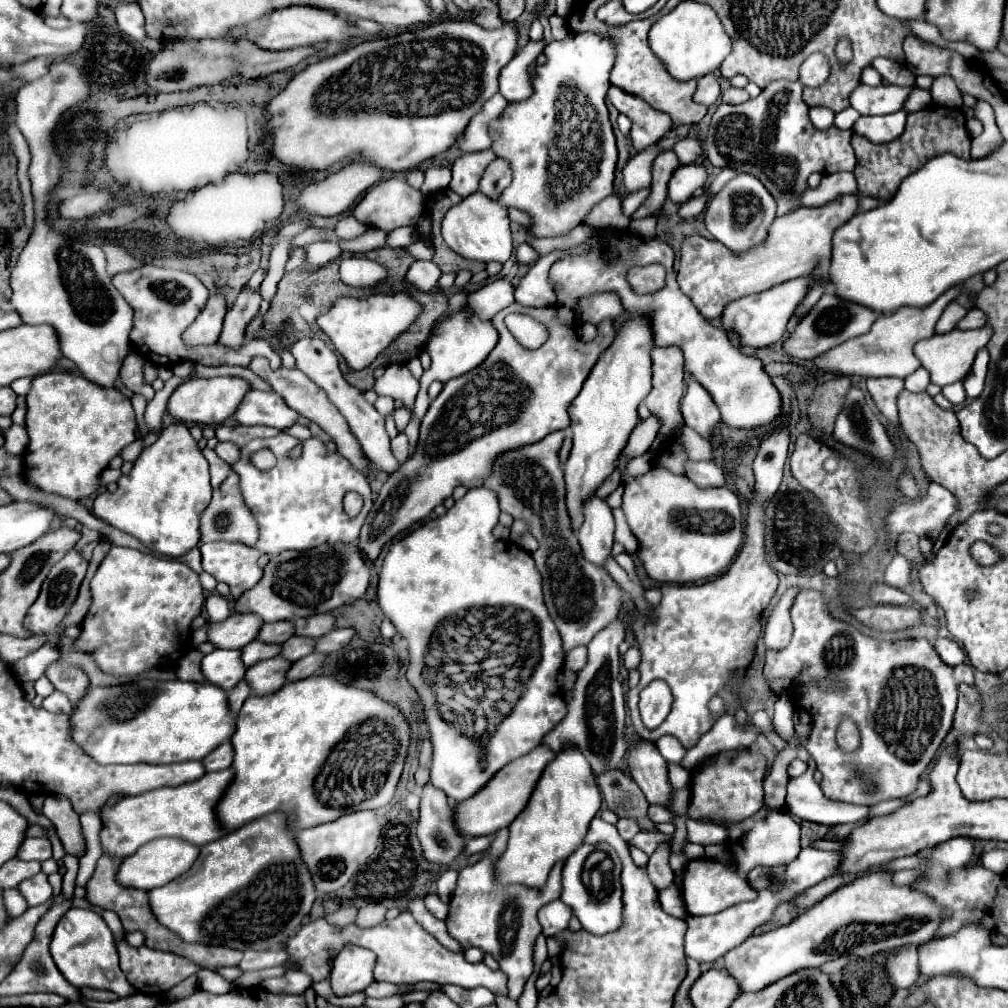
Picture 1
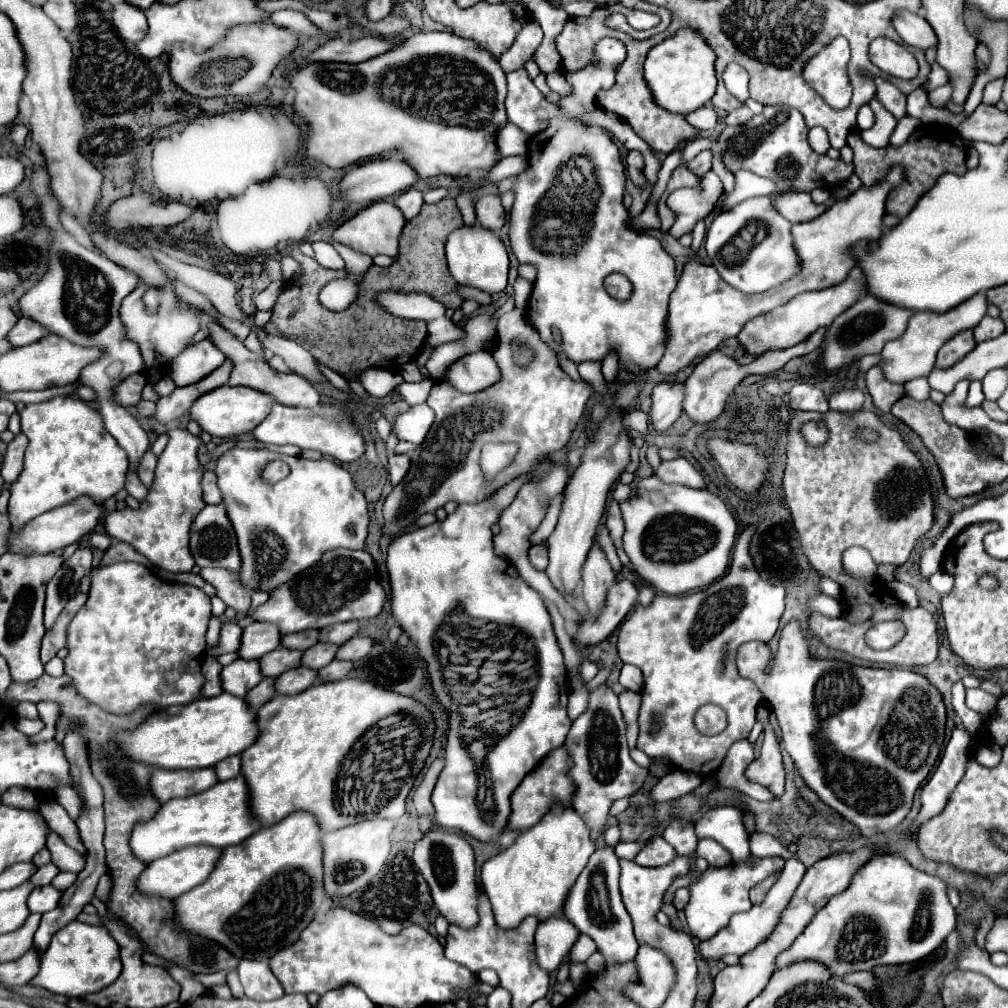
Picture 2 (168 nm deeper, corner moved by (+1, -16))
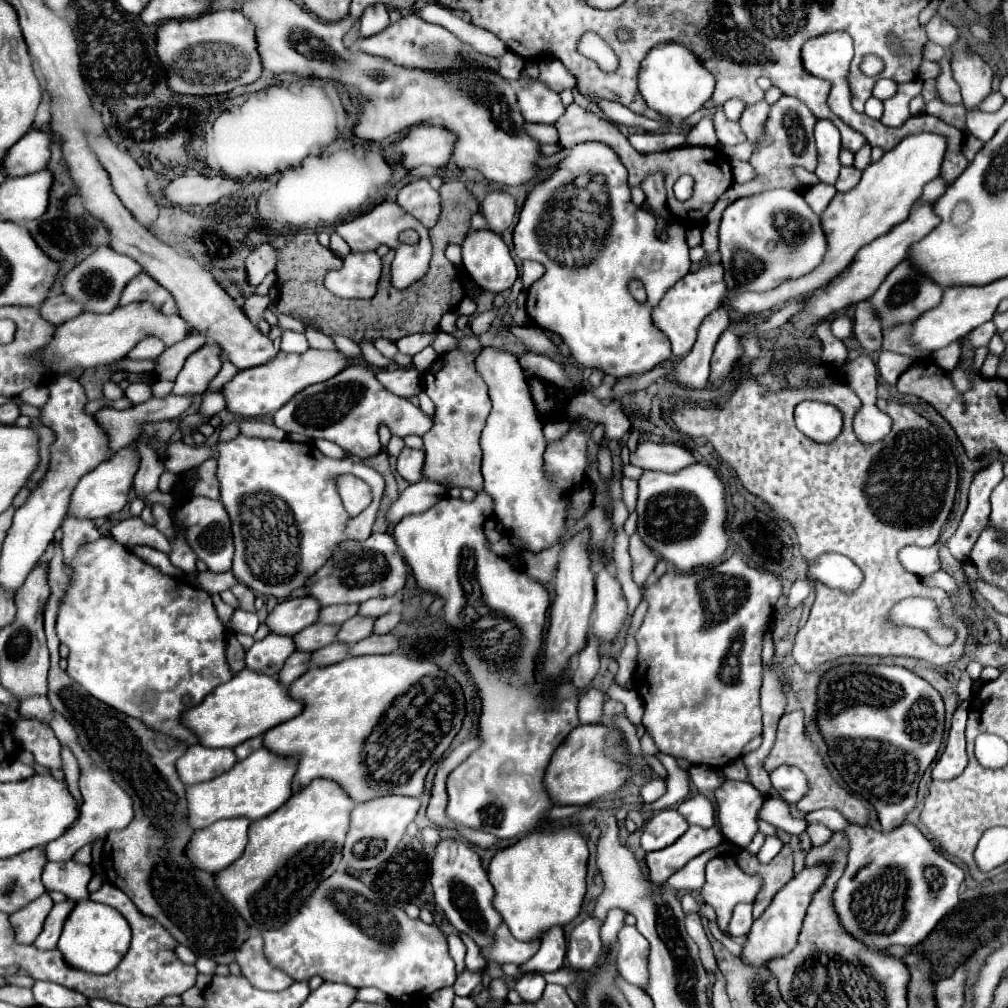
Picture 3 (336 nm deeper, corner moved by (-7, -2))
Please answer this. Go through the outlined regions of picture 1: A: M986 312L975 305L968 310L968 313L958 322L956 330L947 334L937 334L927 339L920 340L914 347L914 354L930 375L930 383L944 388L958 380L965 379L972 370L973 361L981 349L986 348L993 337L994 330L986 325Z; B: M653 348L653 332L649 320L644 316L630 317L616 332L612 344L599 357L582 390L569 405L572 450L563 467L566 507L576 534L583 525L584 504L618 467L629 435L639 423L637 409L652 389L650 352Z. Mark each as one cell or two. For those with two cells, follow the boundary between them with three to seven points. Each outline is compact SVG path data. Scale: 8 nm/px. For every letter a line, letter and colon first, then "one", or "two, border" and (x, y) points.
A: two, border (985, 325), (976, 328), (956, 329)
B: one

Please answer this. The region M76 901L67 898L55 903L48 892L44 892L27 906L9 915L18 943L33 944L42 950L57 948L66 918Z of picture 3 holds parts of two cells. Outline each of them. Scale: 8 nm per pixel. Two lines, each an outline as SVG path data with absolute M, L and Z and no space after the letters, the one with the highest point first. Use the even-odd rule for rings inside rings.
M44 892L27 906L9 915L18 943L33 944L42 933L48 913L52 911L54 901L48 892Z
M67 898L63 902L54 903L52 911L46 917L42 933L38 935L33 945L42 950L57 948L66 918L68 918L74 909L75 904L76 901L72 900L72 898Z

